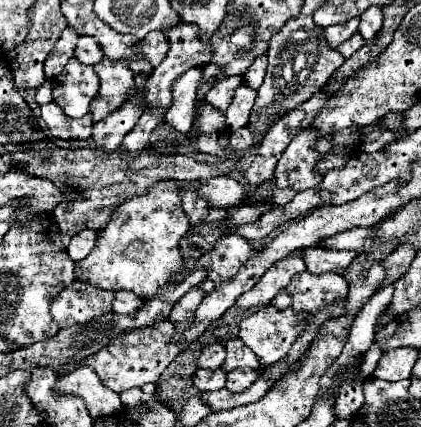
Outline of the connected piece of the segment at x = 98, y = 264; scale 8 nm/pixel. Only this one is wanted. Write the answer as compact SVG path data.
M169 181L153 183L147 193L125 199L113 211L109 223L97 231L93 251L85 259L75 261L75 279L97 285L99 289L127 289L143 299L151 299L173 279L185 275L179 239L187 231L189 219L185 219L181 209L177 187L169 187Z

